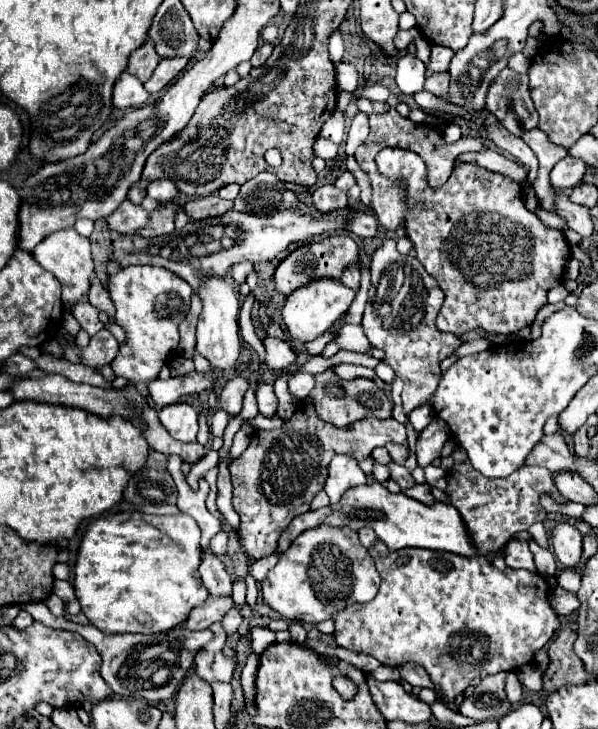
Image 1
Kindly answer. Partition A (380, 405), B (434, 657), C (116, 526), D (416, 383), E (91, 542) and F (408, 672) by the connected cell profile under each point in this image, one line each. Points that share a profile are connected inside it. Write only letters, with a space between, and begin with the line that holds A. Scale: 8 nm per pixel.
A
B
C E
D
F

